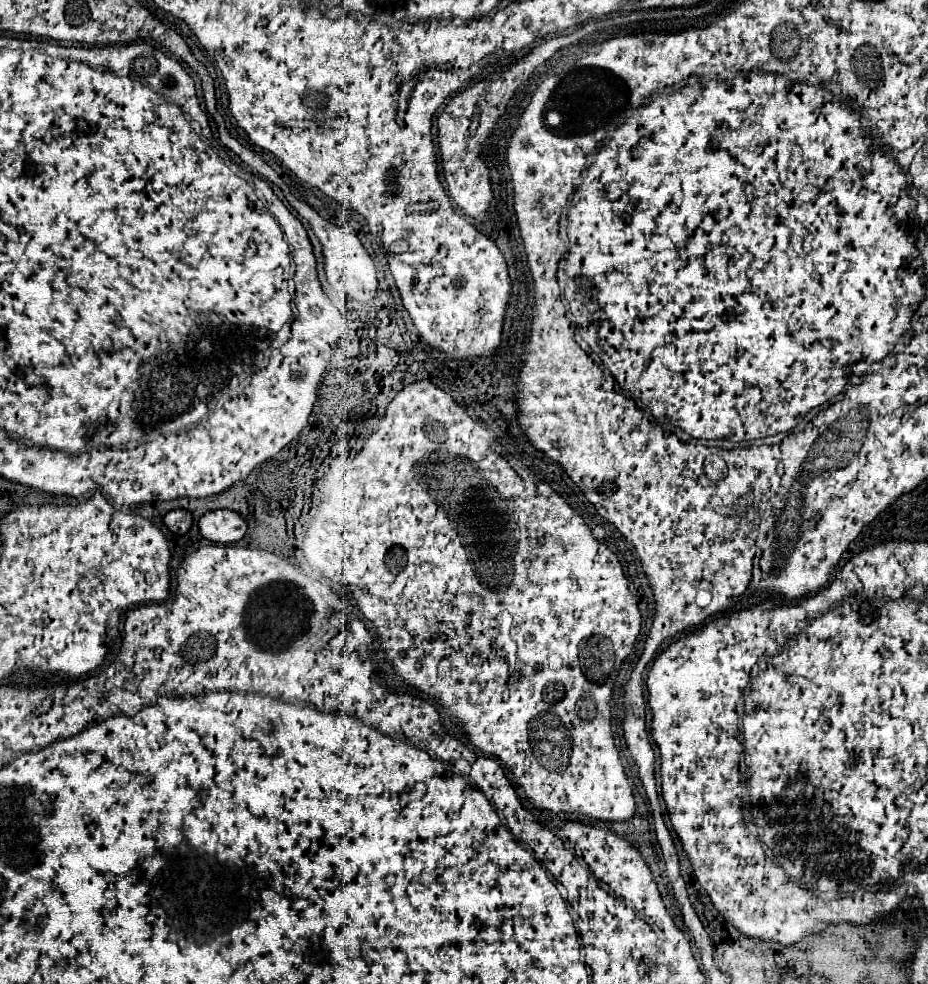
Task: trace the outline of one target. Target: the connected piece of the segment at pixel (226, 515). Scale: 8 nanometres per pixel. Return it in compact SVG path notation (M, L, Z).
M232 509L208 511L200 517L202 537L214 543L236 543L246 533L246 521Z

